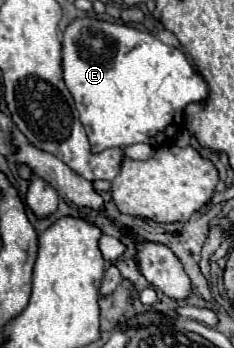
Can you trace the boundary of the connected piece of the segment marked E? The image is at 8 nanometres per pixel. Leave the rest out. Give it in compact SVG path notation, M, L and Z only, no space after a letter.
M85 16L85 18L75 18L73 22L67 24L61 46L63 46L63 78L65 78L65 84L67 84L73 100L75 100L75 106L77 106L79 116L81 116L81 124L87 130L87 136L89 136L89 142L91 142L91 150L93 152L103 152L103 150L113 148L113 146L125 148L125 146L137 144L137 142L151 144L151 142L155 142L155 138L163 138L165 136L165 130L171 130L173 132L171 136L175 136L175 132L179 130L179 124L177 124L175 118L179 118L183 114L183 110L185 110L185 106L189 102L203 102L207 98L207 94L209 94L207 84L193 70L193 66L189 64L189 60L185 58L185 54L181 50L177 50L177 48L171 48L171 46L163 44L159 38L151 36L146 30L137 30L137 28L125 26L125 24L113 24L113 22L105 22L105 20L97 20L97 18Z

